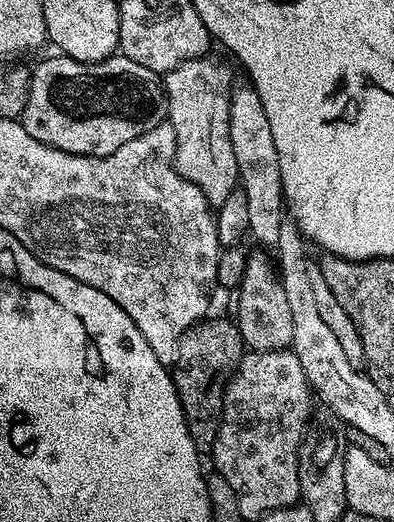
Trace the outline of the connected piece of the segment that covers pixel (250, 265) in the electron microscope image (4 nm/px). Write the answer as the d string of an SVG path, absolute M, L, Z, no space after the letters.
M255 251L247 256L245 262L244 277L237 289L239 301L235 304L233 323L239 327L243 343L250 351L272 352L290 345L293 338L293 313L289 310L289 302L285 298L285 290L272 257L266 251Z

